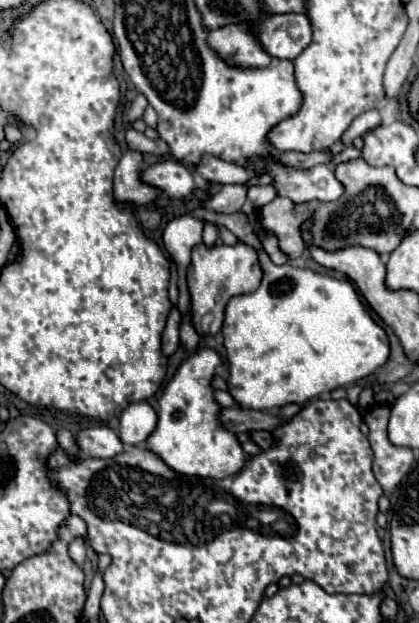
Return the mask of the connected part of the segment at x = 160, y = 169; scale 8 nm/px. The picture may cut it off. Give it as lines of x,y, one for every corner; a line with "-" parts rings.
161,160
143,170
141,180
169,194
171,198
183,198
193,190
193,176
187,166
175,160

